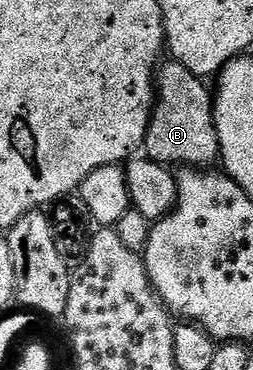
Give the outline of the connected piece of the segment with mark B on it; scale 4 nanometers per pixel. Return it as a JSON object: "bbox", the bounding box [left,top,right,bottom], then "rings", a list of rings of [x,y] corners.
{"bbox":[143,60,220,168],"rings":[[[177,60],[164,61],[155,73],[155,101],[153,114],[149,120],[148,132],[143,145],[146,157],[166,166],[181,164],[182,167],[207,168],[214,165],[220,157],[218,131],[215,130],[213,95],[204,85],[204,79],[189,70]]]}

